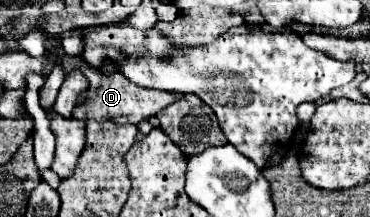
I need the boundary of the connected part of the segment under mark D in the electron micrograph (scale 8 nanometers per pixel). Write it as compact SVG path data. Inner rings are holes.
M80 65L82 73L90 81L90 97L86 97L86 105L78 105L72 111L72 117L76 119L112 119L116 123L138 123L142 119L148 119L156 115L160 109L174 103L182 93L162 93L158 89L146 89L138 87L132 81L126 81L126 77L104 77L102 73L96 73L96 69L88 65Z

